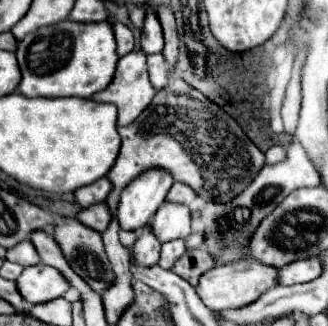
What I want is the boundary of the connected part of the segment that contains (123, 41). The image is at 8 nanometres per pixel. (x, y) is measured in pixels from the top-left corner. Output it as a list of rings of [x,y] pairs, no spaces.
[[[114,23],[114,35],[116,35],[116,43],[118,43],[118,55],[124,57],[126,53],[130,53],[136,47],[136,37],[130,31],[130,27],[122,25],[122,23]]]

